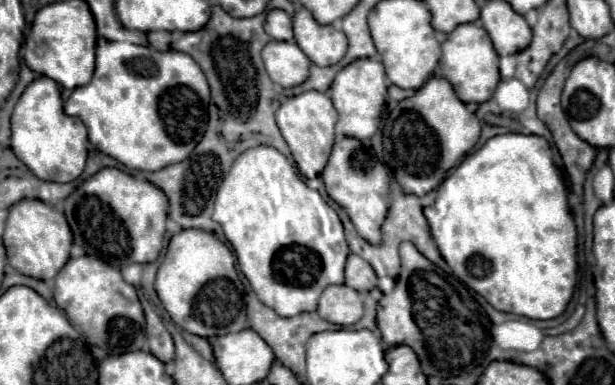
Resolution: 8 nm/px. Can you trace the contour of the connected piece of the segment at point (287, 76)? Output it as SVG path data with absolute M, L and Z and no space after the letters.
M269 42L263 48L263 62L269 78L281 88L293 88L307 80L311 60L295 42Z

